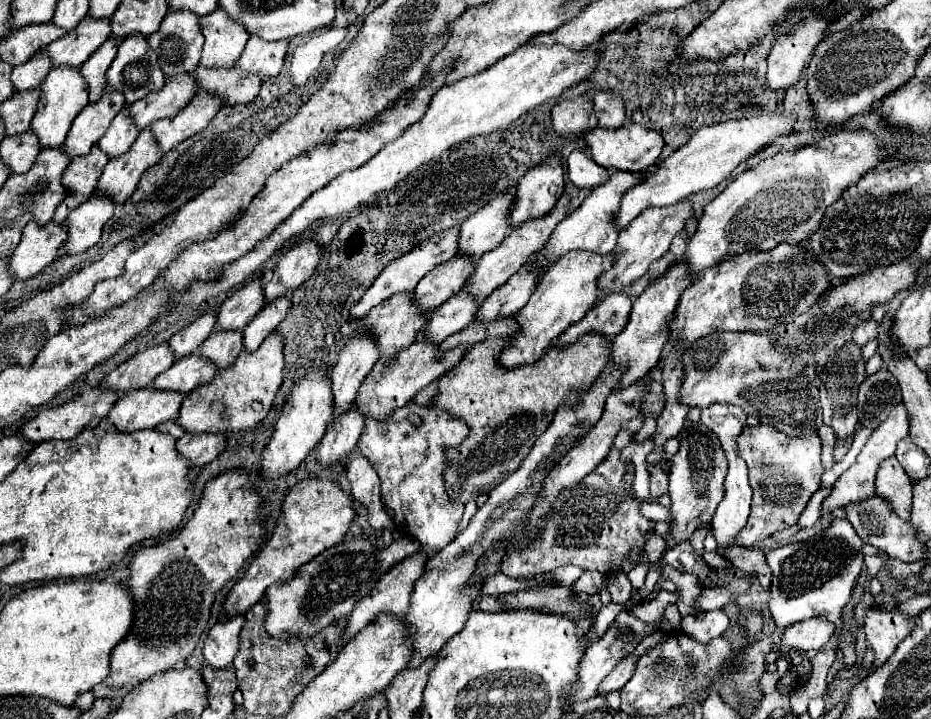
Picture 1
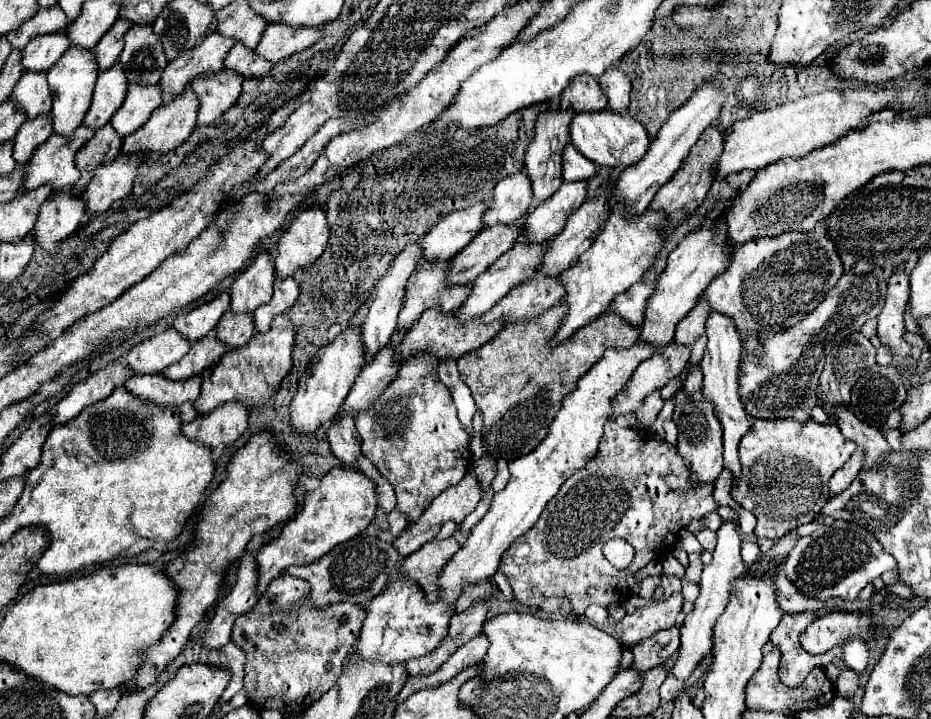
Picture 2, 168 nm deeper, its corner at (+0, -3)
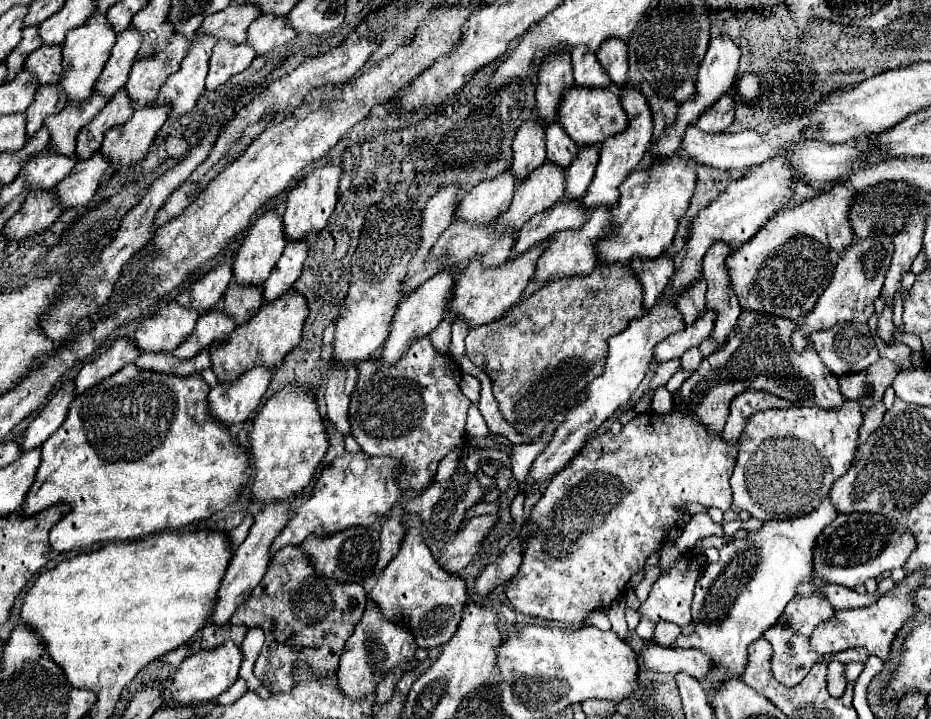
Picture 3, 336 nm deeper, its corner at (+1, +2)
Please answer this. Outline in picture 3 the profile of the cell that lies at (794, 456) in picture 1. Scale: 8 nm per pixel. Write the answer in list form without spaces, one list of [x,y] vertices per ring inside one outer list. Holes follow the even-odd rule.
[[[845,400],[837,410],[823,410],[823,408],[773,408],[761,410],[749,418],[743,434],[735,470],[731,474],[731,488],[733,488],[733,512],[749,512],[753,518],[765,520],[791,520],[793,516],[801,516],[811,512],[815,504],[819,504],[831,490],[833,482],[843,476],[849,464],[855,458],[859,428],[863,424],[863,410],[857,402]]]

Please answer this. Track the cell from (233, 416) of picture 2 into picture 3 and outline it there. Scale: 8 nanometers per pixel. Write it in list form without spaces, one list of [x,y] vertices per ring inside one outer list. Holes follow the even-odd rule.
[[[257,366],[247,370],[235,382],[219,382],[209,392],[211,414],[227,424],[245,422],[247,416],[259,406],[273,378],[273,370]]]

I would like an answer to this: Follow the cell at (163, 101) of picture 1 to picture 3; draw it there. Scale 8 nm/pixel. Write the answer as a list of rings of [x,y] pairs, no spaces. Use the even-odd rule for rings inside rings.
[[[231,2],[221,12],[209,14],[199,28],[199,34],[211,34],[219,40],[233,40],[235,44],[243,44],[247,40],[249,24],[261,16],[259,4],[249,2]]]

